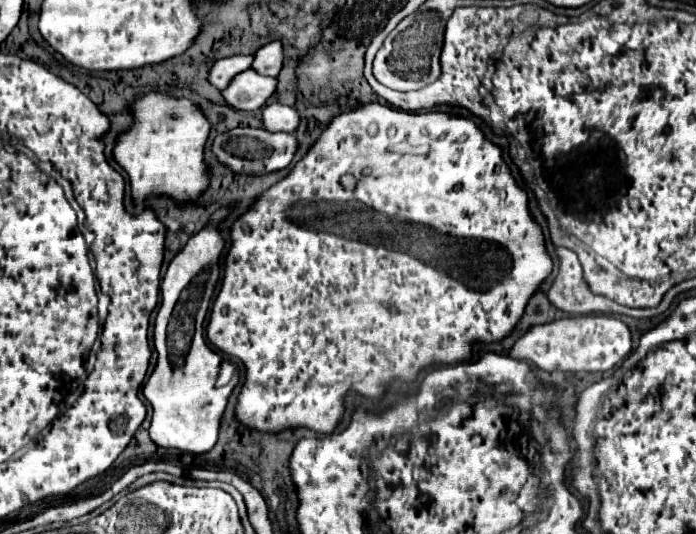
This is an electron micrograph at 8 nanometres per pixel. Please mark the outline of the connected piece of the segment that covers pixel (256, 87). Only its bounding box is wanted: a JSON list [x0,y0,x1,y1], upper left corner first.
[223,70,277,112]

